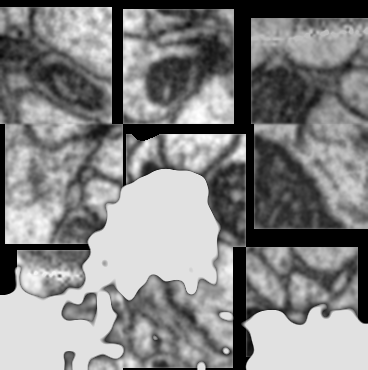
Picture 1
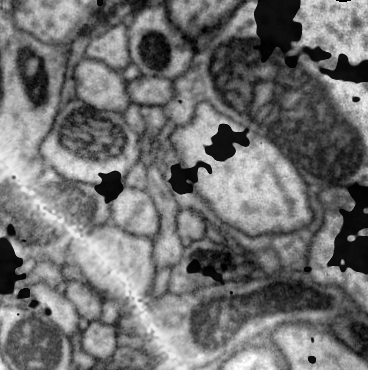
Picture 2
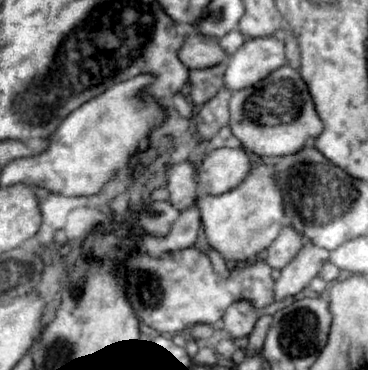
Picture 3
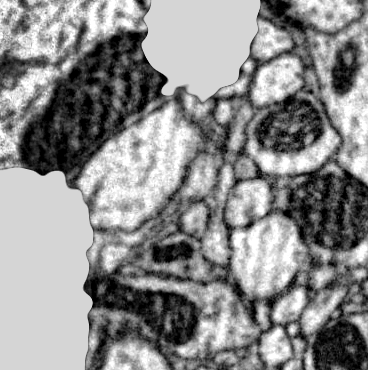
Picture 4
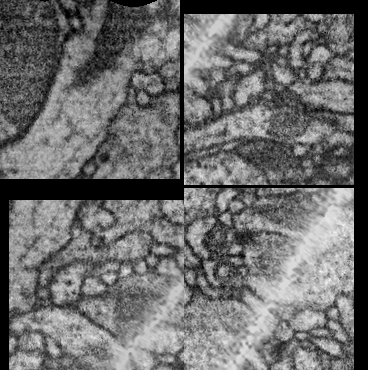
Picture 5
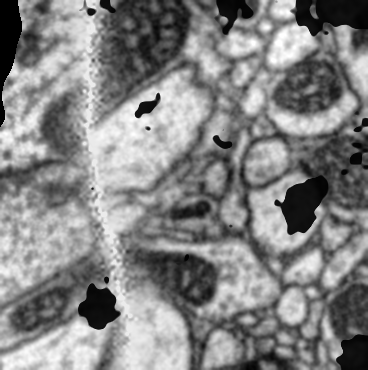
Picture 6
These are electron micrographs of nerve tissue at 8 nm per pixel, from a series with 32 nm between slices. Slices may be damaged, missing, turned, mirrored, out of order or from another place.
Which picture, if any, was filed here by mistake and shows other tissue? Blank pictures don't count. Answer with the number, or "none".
5

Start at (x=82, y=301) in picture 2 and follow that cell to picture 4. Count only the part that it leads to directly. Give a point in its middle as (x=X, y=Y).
(x=287, y=308)

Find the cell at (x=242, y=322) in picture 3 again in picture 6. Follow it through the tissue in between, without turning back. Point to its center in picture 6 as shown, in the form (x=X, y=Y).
(x=292, y=308)

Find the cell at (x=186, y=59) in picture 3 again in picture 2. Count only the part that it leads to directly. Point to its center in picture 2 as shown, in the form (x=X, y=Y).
(x=142, y=91)

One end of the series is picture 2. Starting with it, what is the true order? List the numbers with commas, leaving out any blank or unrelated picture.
2, 4, 6, 1, 3

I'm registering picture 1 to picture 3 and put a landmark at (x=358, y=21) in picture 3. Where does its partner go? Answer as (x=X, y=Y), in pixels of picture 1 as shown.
(x=14, y=154)

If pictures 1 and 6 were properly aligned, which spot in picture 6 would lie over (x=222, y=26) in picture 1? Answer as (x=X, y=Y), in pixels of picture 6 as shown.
(x=141, y=225)

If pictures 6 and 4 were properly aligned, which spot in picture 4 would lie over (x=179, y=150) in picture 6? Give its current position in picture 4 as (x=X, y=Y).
(x=161, y=189)

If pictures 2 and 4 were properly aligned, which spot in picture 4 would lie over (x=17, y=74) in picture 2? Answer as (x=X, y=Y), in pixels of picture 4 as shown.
(x=363, y=66)

